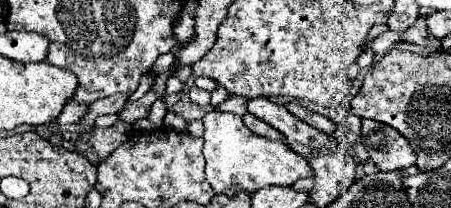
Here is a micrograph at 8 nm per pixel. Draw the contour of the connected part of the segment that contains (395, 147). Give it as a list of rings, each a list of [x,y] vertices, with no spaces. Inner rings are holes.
[[[362,119],[362,145],[380,171],[406,169],[416,161],[410,143],[394,127],[382,125],[380,121]]]

